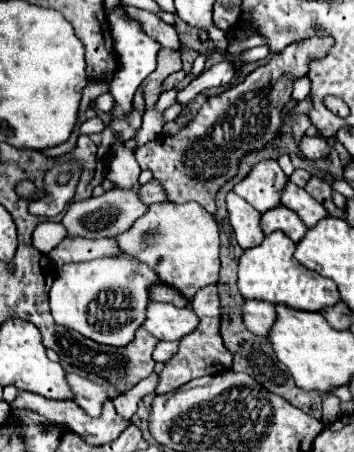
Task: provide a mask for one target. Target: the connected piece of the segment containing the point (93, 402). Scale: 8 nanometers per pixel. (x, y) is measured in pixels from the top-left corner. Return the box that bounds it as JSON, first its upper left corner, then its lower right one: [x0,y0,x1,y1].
[66,373,110,417]

